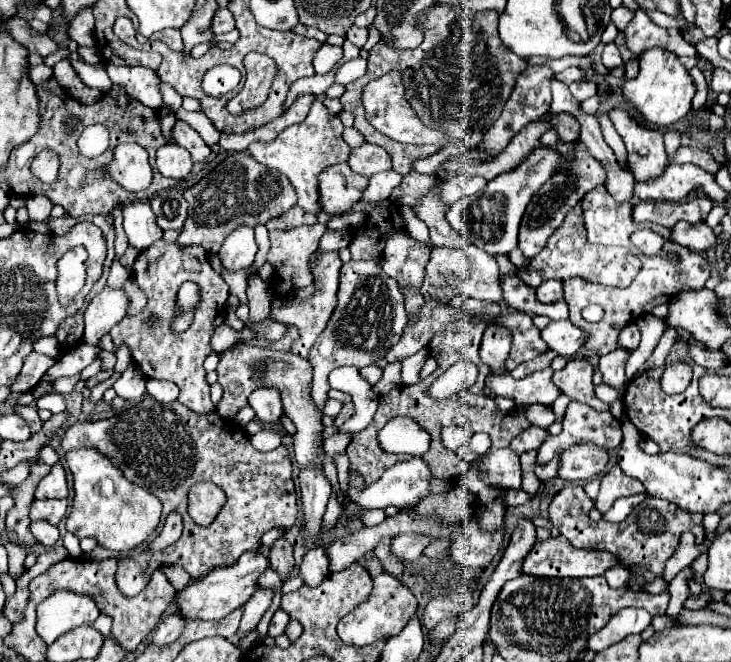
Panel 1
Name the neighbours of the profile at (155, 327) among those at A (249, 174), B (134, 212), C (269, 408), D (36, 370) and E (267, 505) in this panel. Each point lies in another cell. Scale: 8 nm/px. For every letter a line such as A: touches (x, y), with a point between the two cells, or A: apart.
A: touches (194, 245)
B: touches (151, 245)
C: apart
D: apart
E: touches (192, 410)

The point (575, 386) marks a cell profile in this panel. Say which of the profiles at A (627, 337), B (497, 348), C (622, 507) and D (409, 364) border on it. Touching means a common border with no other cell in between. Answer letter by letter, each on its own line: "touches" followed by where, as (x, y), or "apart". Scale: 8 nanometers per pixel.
A: apart
B: apart
C: apart
D: apart

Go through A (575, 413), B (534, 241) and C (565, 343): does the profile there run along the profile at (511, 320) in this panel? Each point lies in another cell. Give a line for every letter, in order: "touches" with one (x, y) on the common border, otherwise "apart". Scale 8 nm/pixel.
A: apart
B: apart
C: touches (544, 340)

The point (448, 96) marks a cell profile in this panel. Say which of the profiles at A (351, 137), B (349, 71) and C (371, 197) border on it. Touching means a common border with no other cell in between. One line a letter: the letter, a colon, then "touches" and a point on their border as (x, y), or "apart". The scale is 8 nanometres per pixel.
A: touches (360, 133)
B: touches (361, 75)
C: touches (397, 171)

